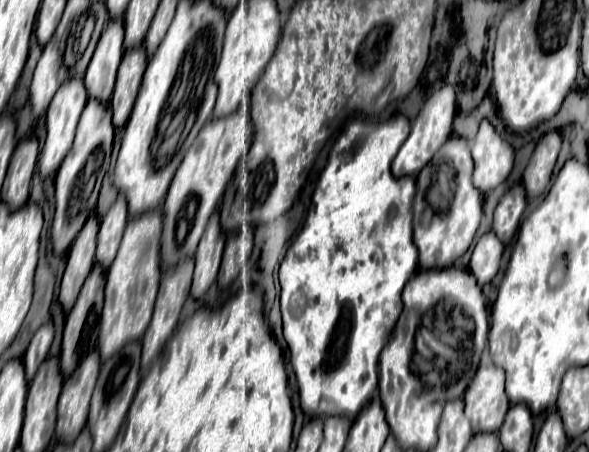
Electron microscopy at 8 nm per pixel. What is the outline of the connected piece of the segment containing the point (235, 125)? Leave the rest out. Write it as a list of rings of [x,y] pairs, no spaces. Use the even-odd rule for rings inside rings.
[[[237,109],[233,111],[233,115],[229,115],[229,119],[209,119],[205,123],[205,127],[199,131],[197,139],[193,141],[193,145],[189,147],[187,155],[183,157],[171,185],[165,197],[165,221],[163,221],[163,239],[161,239],[161,259],[163,259],[163,267],[173,267],[181,257],[185,255],[195,255],[197,243],[201,239],[201,233],[207,225],[209,215],[217,209],[223,191],[241,159],[241,155],[249,149],[253,141],[253,121],[249,111]],[[195,195],[197,197],[197,211],[195,217],[191,219],[191,227],[187,229],[185,239],[179,243],[177,241],[177,225],[181,219],[181,209],[187,205],[187,199]]]

